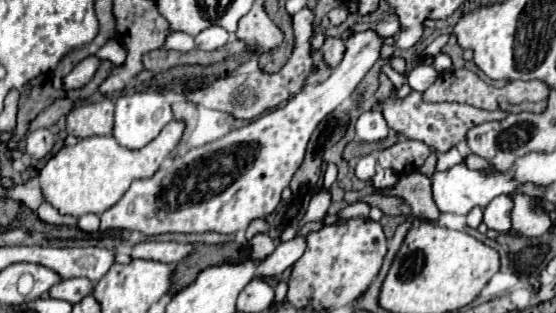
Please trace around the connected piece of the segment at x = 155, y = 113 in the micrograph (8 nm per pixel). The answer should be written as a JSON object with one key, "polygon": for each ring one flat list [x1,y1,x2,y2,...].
{"polygon":[[162,92,122,94,116,100,112,136,124,148,144,148,174,118]]}

